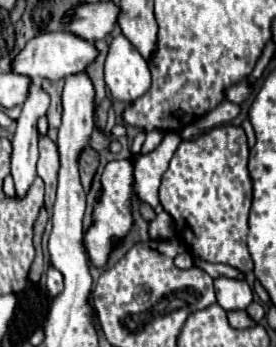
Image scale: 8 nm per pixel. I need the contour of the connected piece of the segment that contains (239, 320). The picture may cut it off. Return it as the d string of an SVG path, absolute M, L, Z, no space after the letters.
M229 311L227 319L229 319L229 325L237 327L237 329L245 329L245 327L255 325L255 321L251 321L245 311Z

